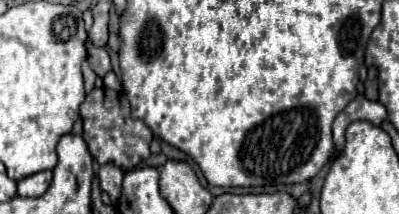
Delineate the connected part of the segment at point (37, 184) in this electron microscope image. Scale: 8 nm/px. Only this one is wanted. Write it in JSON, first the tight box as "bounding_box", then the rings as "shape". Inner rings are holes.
{"bounding_box":[18,171,52,197],"shape":[[[40,171],[36,175],[30,175],[22,181],[18,181],[18,195],[22,197],[40,197],[46,193],[46,189],[52,183],[52,171]]]}

